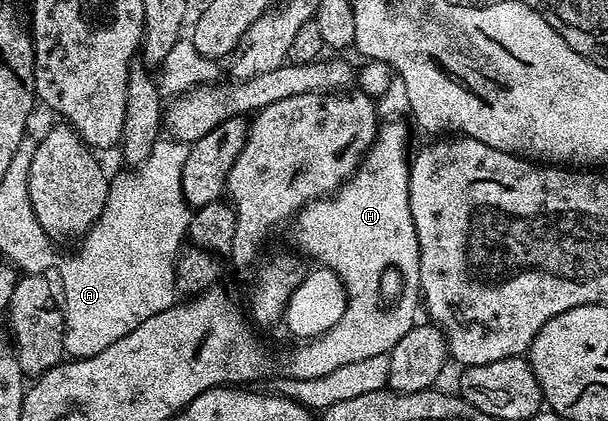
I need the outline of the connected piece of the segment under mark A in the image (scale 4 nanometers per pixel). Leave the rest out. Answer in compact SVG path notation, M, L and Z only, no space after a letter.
M159 139L152 147L151 153L129 173L125 174L119 181L119 197L115 195L108 196L105 207L101 211L101 215L97 219L97 223L93 223L93 227L88 229L87 234L78 242L77 248L79 253L72 255L68 261L60 260L57 266L57 274L59 273L59 281L63 284L63 293L61 289L61 308L63 310L63 347L66 356L71 359L81 357L92 357L101 351L105 351L105 347L109 347L113 343L117 343L117 339L125 339L125 335L129 335L129 331L133 331L137 327L141 327L141 323L145 323L145 319L153 319L153 315L157 315L161 311L165 311L170 305L176 304L177 292L175 288L175 263L179 257L180 249L183 245L184 237L187 234L187 228L190 226L193 210L188 205L187 200L183 197L181 191L181 167L185 167L185 158L189 156L189 145L185 141L177 141L174 139Z

